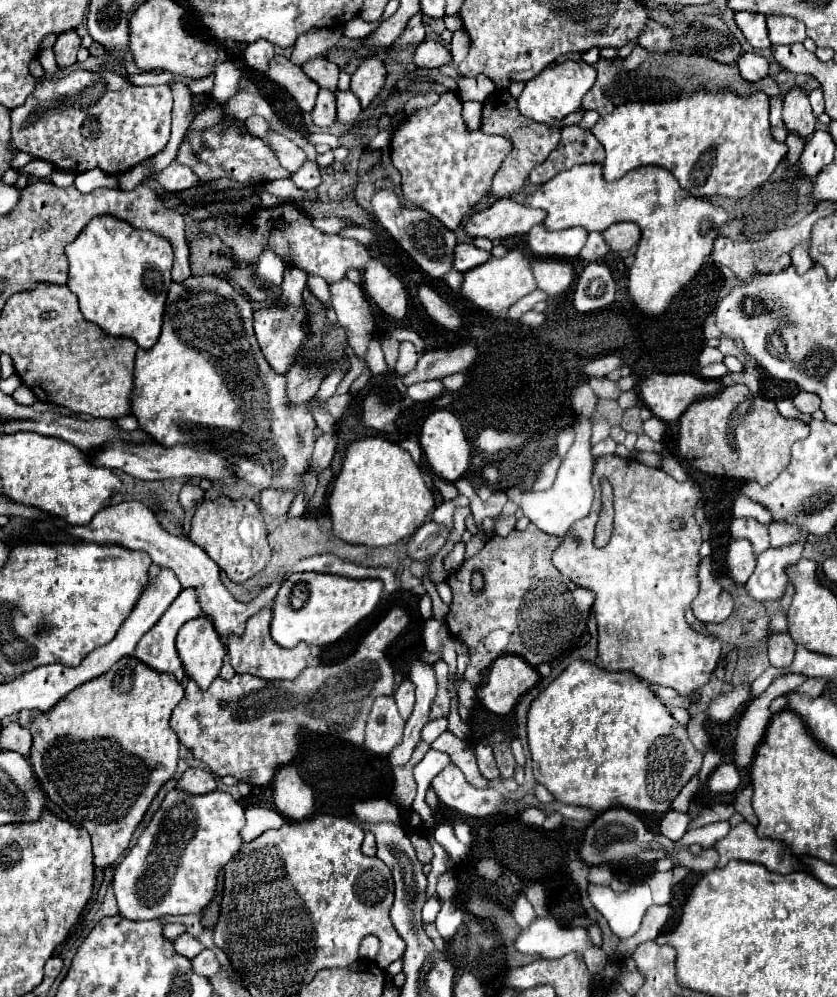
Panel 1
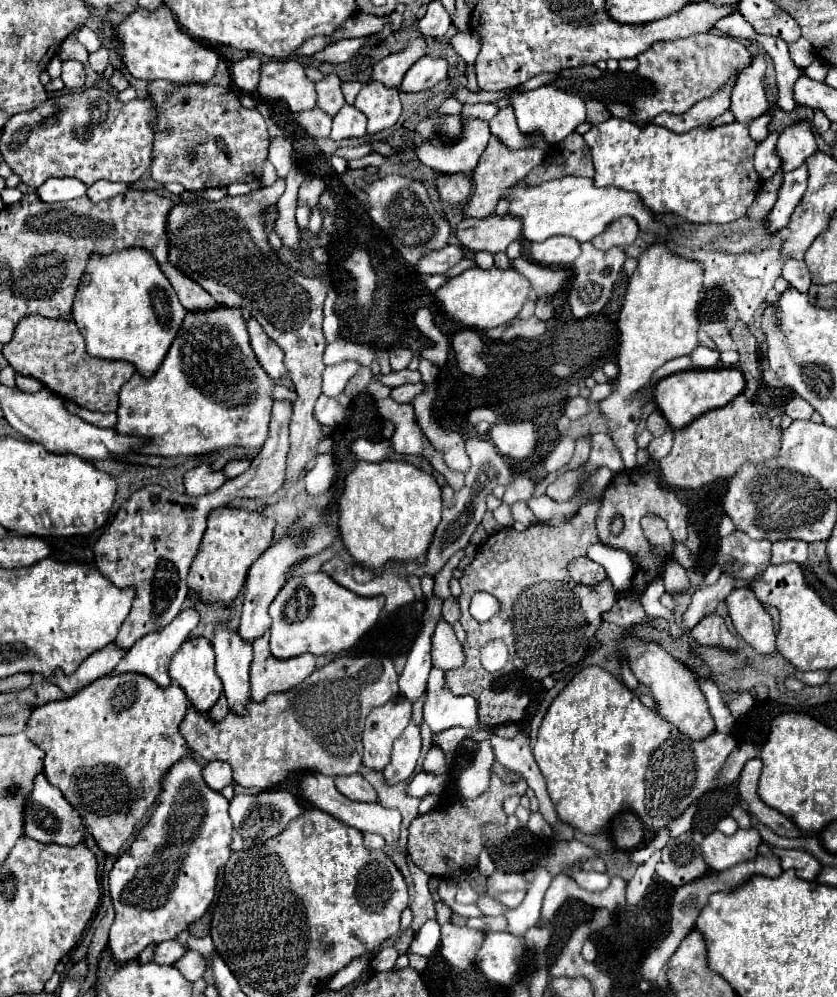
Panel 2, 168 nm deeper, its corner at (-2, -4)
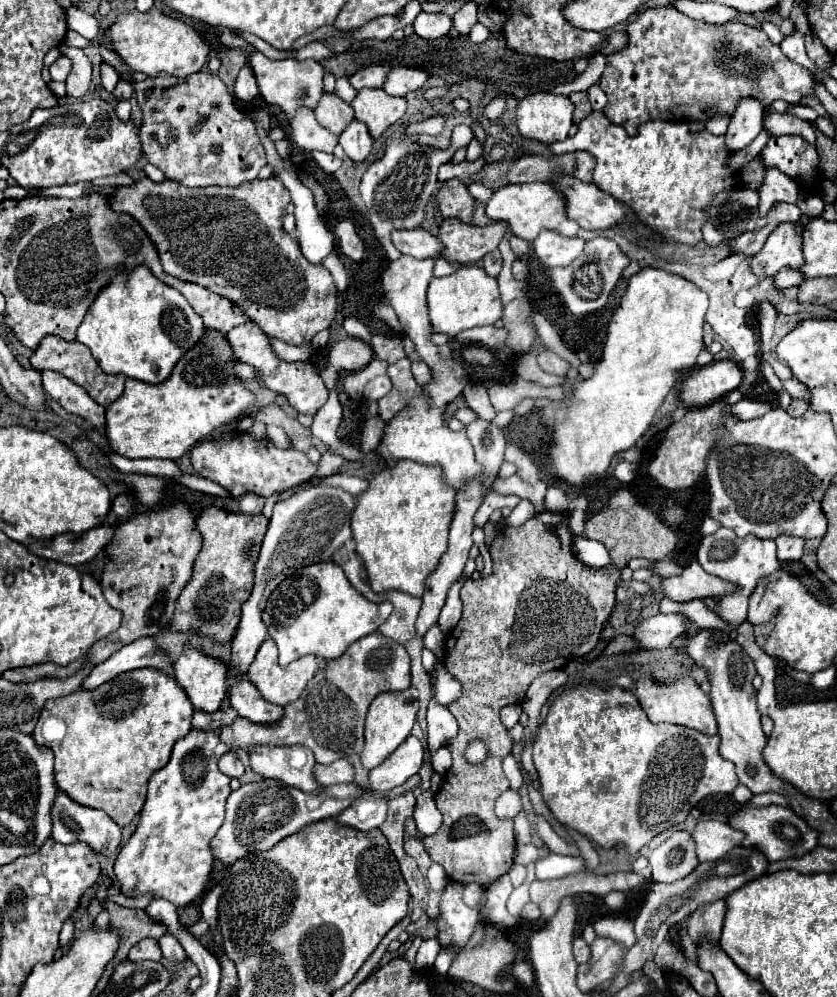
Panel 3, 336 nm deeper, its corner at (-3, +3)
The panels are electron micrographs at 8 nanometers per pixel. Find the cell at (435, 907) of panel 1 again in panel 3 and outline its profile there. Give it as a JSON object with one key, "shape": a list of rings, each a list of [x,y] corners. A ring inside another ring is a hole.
{"shape":[[[433,938],[433,940],[423,940],[423,944],[421,944],[419,952],[417,952],[417,960],[415,960],[413,972],[415,972],[415,974],[419,974],[421,970],[425,970],[425,968],[433,966],[433,962],[435,962],[437,954],[439,954],[437,938]]]}

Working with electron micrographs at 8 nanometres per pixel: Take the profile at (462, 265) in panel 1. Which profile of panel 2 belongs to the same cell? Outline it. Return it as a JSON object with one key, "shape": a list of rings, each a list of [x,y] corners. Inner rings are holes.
{"shape":[[[446,245],[444,249],[436,253],[428,253],[424,259],[420,259],[420,265],[416,269],[426,275],[436,275],[436,273],[448,273],[456,263],[464,259],[464,251],[458,245]]]}

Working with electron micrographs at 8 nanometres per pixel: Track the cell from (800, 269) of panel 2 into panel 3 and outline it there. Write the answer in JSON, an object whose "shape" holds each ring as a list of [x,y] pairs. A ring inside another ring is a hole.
{"shape":[[[781,270],[781,274],[777,274],[777,278],[773,278],[773,286],[775,290],[787,290],[793,286],[801,284],[801,270]]]}

